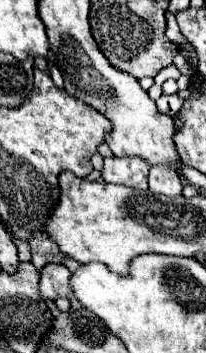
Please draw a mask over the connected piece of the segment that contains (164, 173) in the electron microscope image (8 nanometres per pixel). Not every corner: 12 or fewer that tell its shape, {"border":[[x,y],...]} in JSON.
{"border":[[150,168],[154,194],[180,196],[182,180],[172,168]]}

